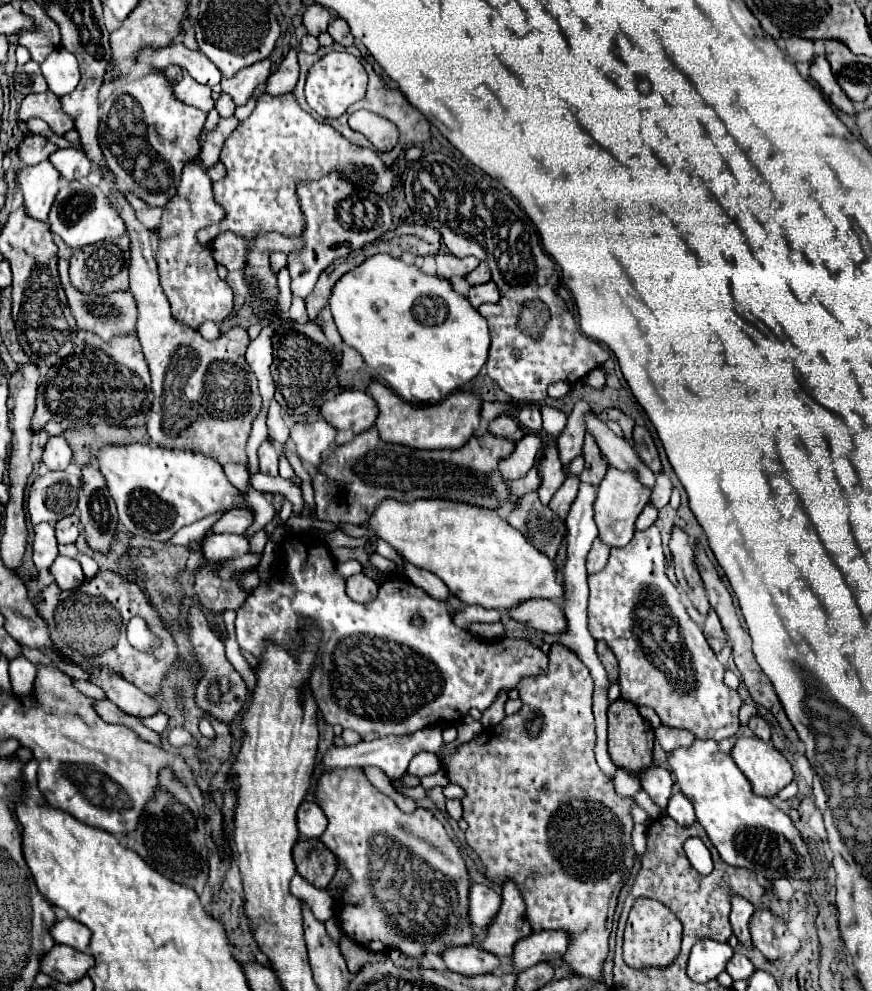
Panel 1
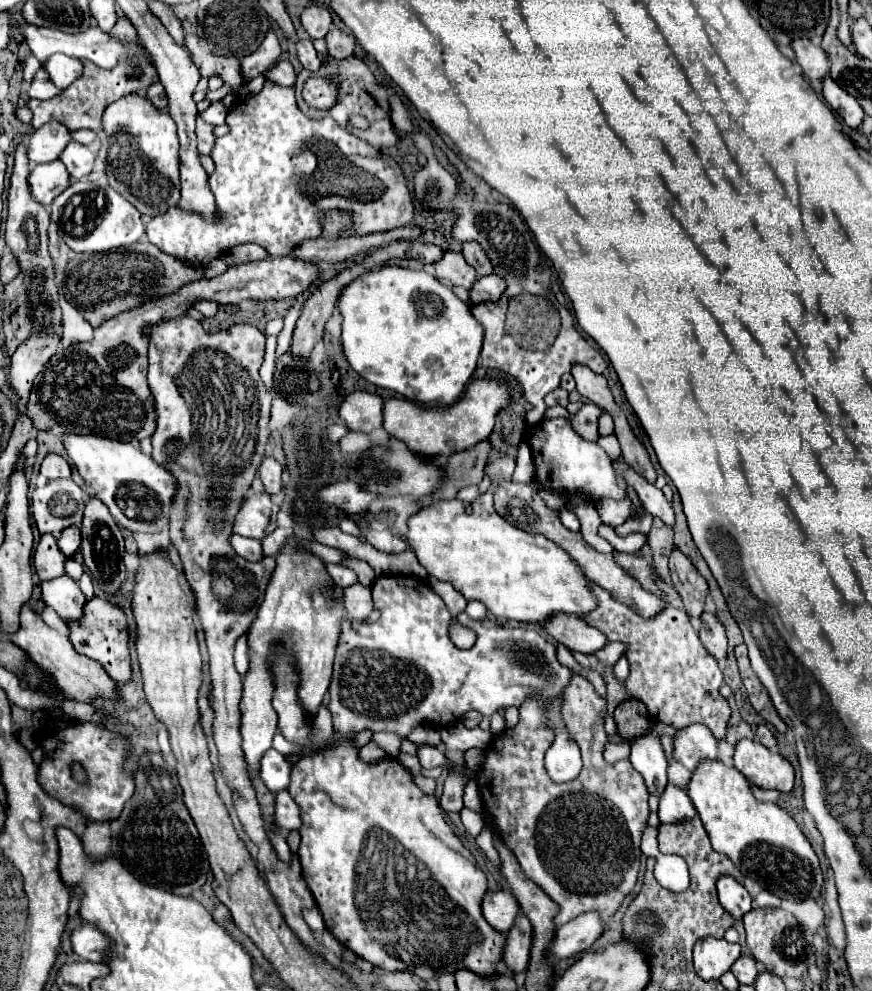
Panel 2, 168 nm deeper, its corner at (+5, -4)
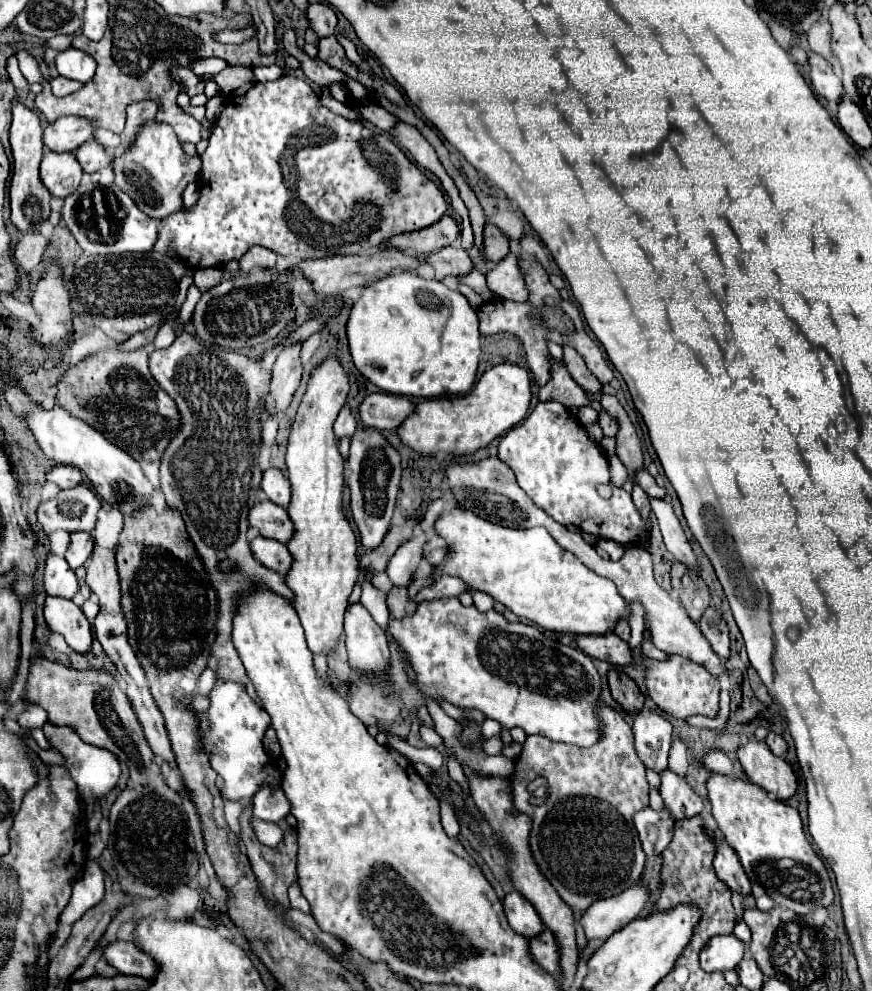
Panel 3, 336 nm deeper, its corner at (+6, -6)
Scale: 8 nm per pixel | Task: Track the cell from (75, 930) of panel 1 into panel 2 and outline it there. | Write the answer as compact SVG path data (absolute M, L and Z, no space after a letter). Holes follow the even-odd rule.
M92 924L74 928L70 932L70 942L72 942L72 952L80 960L88 960L88 962L104 960L104 946L108 942L106 942L106 936L102 932L98 932Z

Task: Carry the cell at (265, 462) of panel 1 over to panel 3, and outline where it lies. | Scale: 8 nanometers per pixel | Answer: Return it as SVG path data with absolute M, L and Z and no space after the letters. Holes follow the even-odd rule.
M269 468L263 472L263 492L267 494L267 498L279 506L287 506L291 500L291 484L289 480L283 476L283 472L279 468Z

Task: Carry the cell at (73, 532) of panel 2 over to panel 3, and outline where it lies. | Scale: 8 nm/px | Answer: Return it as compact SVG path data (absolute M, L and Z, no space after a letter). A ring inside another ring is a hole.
M73 532L71 534L71 546L69 546L67 554L65 554L69 566L73 570L85 566L85 562L91 558L93 546L95 546L95 542L93 542L89 532Z

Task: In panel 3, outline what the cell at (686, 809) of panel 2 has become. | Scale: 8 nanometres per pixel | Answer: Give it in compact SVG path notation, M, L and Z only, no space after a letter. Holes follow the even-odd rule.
M663 770L663 774L659 776L661 776L661 786L659 786L661 798L665 806L671 810L671 816L675 820L697 816L703 810L701 796L695 794L695 790L687 784L683 776L677 776L671 770Z

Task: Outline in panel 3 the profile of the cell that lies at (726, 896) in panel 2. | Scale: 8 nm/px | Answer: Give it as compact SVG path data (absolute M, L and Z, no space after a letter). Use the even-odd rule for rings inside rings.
M703 828L703 830L715 842L713 866L715 866L717 876L723 878L723 882L727 882L727 886L733 892L739 892L741 896L751 894L751 882L739 862L739 856L735 856L735 850L731 850L731 846L727 846L727 842L723 840L723 836L717 830L709 830L709 828Z

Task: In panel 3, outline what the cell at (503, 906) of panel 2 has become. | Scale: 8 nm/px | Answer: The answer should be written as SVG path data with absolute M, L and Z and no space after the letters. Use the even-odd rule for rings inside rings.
M515 890L515 892L507 894L503 900L503 908L505 908L505 916L507 916L511 928L517 934L521 934L525 938L533 938L535 934L541 934L545 930L545 924L539 918L537 910L521 892Z

